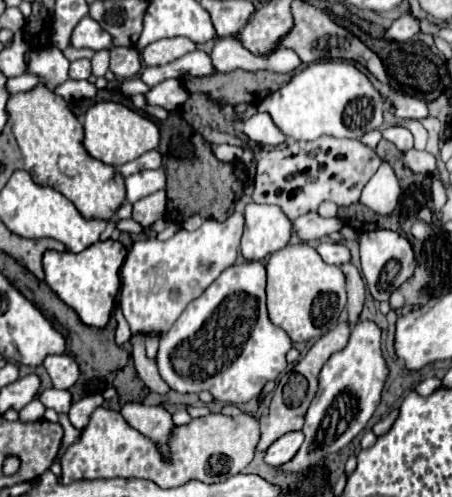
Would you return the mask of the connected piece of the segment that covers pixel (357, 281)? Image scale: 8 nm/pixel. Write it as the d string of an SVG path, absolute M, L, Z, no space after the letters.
M343 264L341 270L347 278L347 310L349 310L349 324L353 326L359 320L359 314L363 310L365 284L359 270L353 264Z

